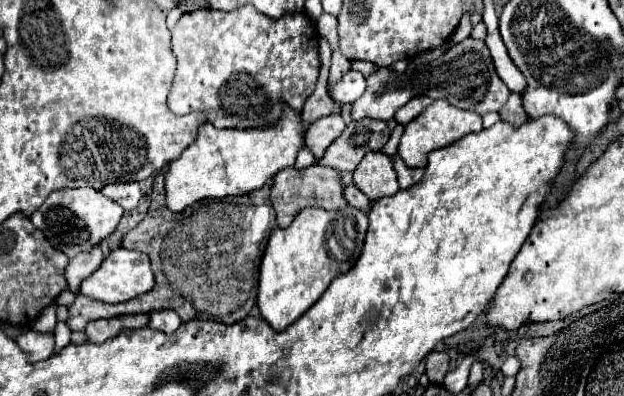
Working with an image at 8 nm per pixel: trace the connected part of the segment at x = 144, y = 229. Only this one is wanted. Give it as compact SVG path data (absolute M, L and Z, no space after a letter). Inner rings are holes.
M168 163L154 177L150 209L146 217L140 221L138 227L128 231L122 239L124 249L146 251L146 255L152 259L152 271L156 279L154 289L140 297L116 305L98 305L96 299L78 295L76 301L68 307L70 317L66 323L72 331L84 331L86 323L102 317L148 313L156 309L174 309L182 321L218 319L222 323L232 323L244 319L254 307L256 287L258 287L258 265L272 227L266 229L264 227L260 229L258 225L254 227L252 217L258 207L270 203L268 201L270 185L266 183L266 187L260 187L240 197L220 199L220 203L218 199L194 203L192 207L186 207L184 211L176 213L176 223L174 223L174 213L166 207L166 199L164 199L164 171L168 171ZM156 211L170 211L170 213L156 213ZM180 217L184 217L184 223L178 221ZM160 259L164 263L164 273Z

